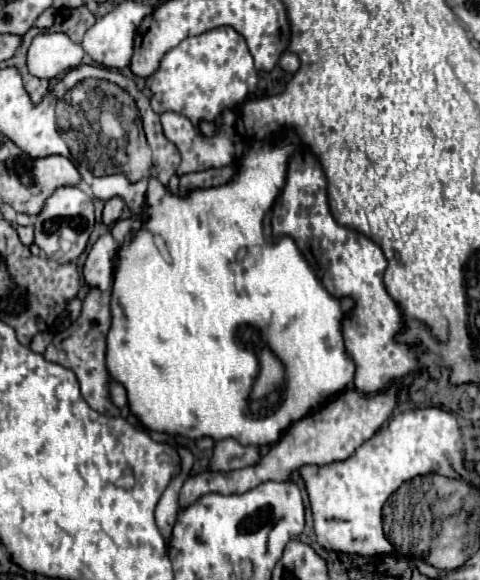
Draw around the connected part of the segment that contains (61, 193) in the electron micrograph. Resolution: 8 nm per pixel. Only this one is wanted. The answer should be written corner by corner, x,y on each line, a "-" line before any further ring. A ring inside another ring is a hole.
64,186
64,188
58,188
48,198
44,210
36,216
34,242
48,258
56,262
72,262
80,258
82,252
86,250
92,230
94,230
92,196
86,194
80,186

